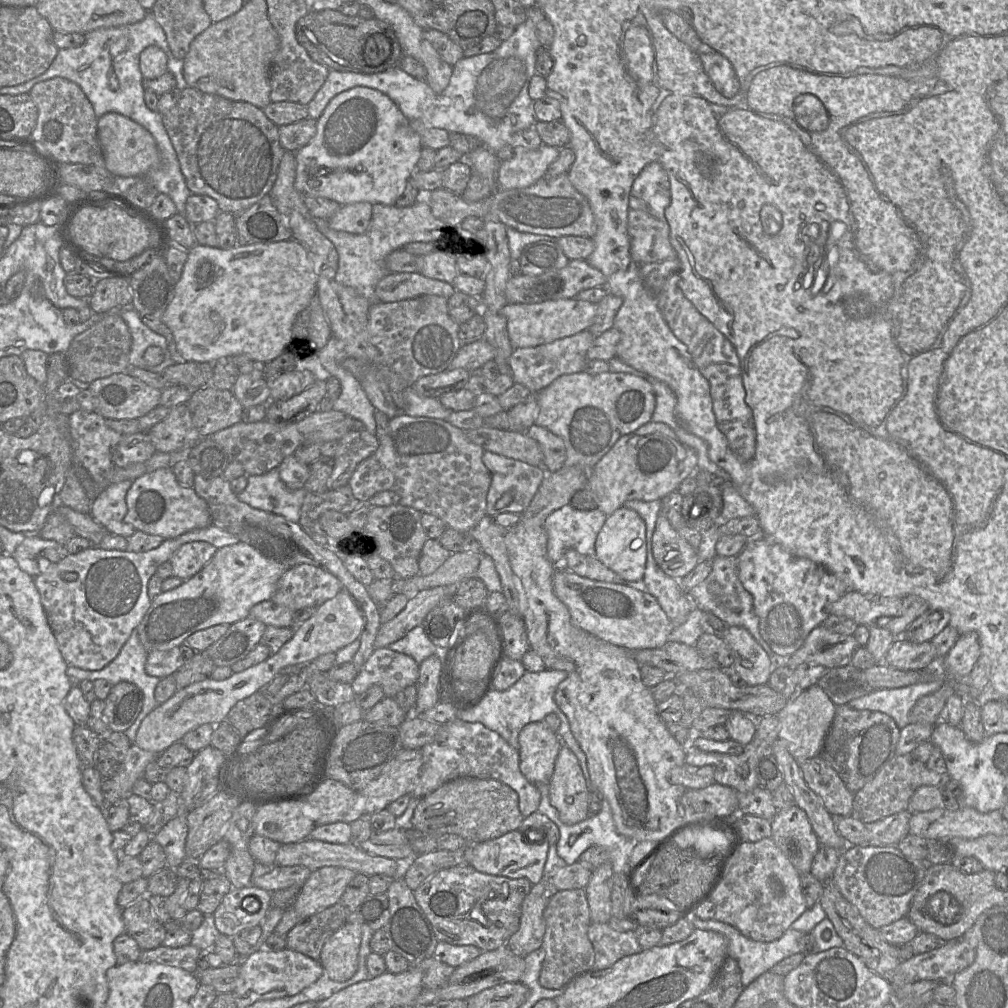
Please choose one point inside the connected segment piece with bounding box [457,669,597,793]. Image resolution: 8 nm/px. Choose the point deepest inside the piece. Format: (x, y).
(531, 698)

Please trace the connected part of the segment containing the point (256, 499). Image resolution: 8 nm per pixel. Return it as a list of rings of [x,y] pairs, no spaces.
[[[274,468],[266,474],[248,476],[247,486],[237,495],[238,499],[249,506],[283,516],[293,523],[298,523],[300,510],[307,491],[289,489],[279,476],[279,469]]]

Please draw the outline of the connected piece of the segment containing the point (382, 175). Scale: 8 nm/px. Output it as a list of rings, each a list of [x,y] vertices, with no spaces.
[[[356,86],[331,99],[316,120],[316,134],[313,139],[294,152],[295,188],[302,195],[330,199],[340,205],[357,202],[396,205],[407,181],[417,170],[422,148],[419,134],[411,128],[409,120],[394,101],[379,90]]]

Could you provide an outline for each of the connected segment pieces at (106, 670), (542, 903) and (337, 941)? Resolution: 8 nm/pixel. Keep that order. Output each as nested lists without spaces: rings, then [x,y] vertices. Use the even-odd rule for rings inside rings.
[[[135,628],[131,632],[128,640],[123,645],[116,658],[112,660],[103,669],[97,671],[90,671],[90,670],[80,669],[74,666],[68,666],[66,670],[66,674],[73,681],[74,684],[78,684],[83,680],[90,680],[94,682],[97,679],[103,679],[111,683],[113,686],[119,682],[126,681],[136,685],[142,690],[144,695],[143,707],[139,715],[137,716],[135,722],[125,731],[126,736],[132,743],[135,742],[137,731],[143,719],[158,705],[154,693],[155,693],[156,686],[160,681],[160,678],[151,676],[146,673],[145,663],[147,659],[147,654],[148,652],[145,650],[139,638],[138,630],[137,628]]]
[[[547,877],[532,885],[521,906],[519,929],[509,937],[505,948],[525,958],[532,951],[542,947],[546,932],[544,910],[557,891],[551,879]]]
[[[351,914],[351,918],[325,941],[319,961],[330,979],[341,982],[356,973],[362,924]]]

